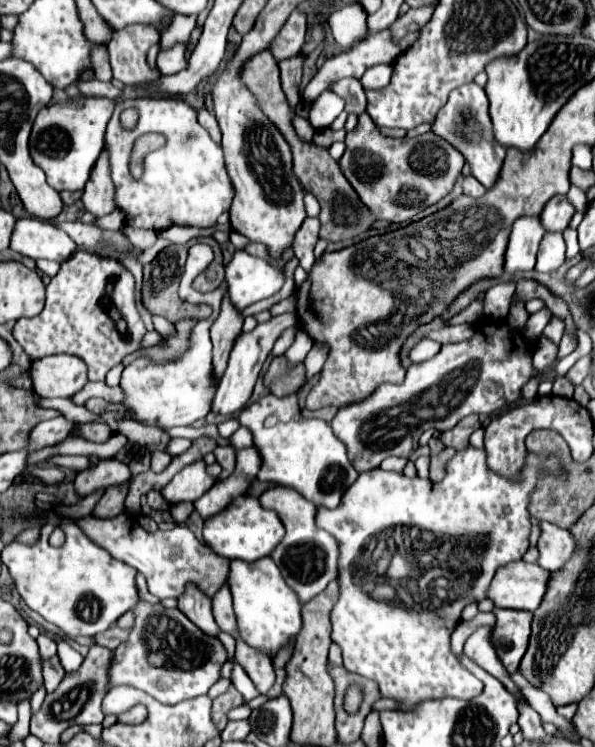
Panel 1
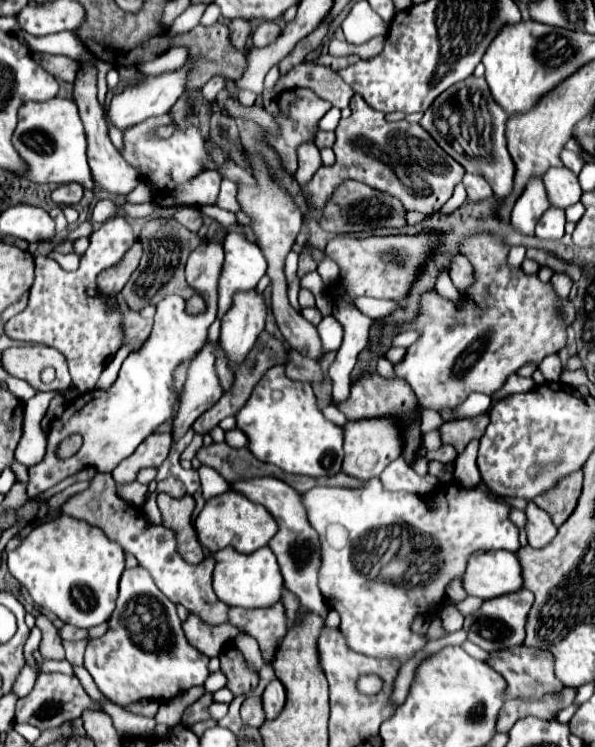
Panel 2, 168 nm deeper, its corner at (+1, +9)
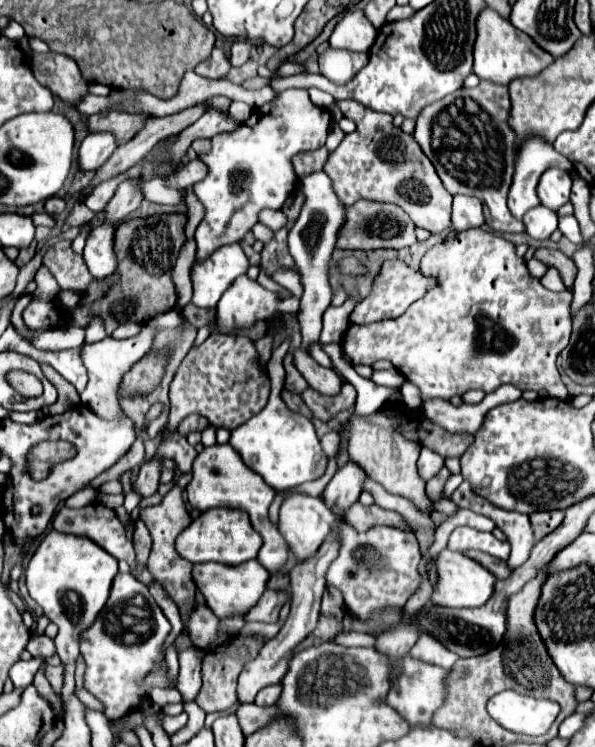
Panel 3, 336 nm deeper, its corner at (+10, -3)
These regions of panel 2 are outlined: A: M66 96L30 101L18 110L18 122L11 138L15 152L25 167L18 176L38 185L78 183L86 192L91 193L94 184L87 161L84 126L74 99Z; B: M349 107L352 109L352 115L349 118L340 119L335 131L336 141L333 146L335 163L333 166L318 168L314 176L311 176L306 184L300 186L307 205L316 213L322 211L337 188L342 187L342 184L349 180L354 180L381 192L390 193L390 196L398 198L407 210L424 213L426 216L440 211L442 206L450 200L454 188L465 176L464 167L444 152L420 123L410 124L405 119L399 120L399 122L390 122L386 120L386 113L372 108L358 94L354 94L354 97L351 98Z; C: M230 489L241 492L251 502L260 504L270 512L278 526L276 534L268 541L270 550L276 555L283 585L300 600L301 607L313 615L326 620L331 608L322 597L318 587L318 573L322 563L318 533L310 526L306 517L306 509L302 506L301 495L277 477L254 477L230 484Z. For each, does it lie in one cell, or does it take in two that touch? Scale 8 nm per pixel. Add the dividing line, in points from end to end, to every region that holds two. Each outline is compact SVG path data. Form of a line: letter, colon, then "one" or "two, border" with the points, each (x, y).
A: one
B: one
C: one

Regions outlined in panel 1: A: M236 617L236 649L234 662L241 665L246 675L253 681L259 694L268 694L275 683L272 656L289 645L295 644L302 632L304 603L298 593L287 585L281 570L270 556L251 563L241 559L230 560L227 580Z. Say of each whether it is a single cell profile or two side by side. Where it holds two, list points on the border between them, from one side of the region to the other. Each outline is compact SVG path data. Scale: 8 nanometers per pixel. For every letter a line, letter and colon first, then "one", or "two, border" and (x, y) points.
A: two, border (237, 639), (241, 639), (257, 651), (271, 657)

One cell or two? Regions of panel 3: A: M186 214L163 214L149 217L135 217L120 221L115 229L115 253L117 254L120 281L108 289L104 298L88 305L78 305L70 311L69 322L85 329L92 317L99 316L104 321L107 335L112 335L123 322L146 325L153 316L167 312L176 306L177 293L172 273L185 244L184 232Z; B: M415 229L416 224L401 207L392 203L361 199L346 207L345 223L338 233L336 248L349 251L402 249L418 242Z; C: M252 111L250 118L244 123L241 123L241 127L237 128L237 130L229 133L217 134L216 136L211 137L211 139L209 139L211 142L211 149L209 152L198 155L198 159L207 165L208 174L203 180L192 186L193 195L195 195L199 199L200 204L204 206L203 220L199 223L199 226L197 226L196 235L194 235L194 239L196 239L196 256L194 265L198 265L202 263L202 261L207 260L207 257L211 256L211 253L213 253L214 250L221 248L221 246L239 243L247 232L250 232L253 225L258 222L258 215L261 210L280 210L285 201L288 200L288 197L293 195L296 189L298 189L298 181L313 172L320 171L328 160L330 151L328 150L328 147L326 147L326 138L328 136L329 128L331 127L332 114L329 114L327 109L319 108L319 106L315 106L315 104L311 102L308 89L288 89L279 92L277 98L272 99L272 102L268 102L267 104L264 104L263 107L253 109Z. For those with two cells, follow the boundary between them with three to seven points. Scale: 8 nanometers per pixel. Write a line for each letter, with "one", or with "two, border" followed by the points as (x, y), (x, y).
A: one
B: one
C: two, border (325, 145), (301, 151), (291, 159), (294, 173), (299, 179)

